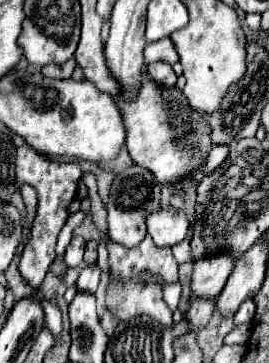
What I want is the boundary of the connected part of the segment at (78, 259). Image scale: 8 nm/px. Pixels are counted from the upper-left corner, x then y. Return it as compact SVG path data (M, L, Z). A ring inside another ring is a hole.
M74 235L74 237L72 237L70 245L66 247L66 255L64 255L64 259L66 259L66 265L68 265L68 267L78 267L78 265L82 263L84 245L86 245L86 241L84 241L80 235Z

